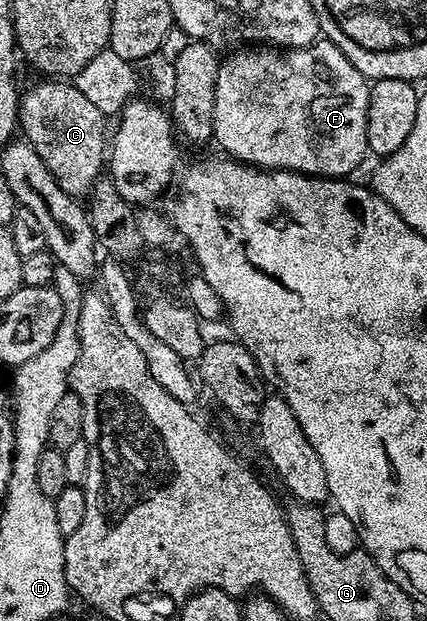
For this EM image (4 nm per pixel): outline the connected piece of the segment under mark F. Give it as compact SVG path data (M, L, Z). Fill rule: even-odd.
M317 39L312 45L306 45L300 49L284 49L275 47L243 47L238 51L231 51L228 57L222 58L219 70L217 71L217 87L215 88L215 102L213 103L213 141L223 148L222 152L226 156L233 157L237 161L244 161L246 165L254 165L261 169L284 169L285 171L293 171L294 173L308 173L310 177L334 177L336 179L347 179L352 176L351 172L362 163L366 157L369 157L367 148L367 112L369 111L369 95L371 94L371 85L368 78L361 75L361 71L357 71L357 67L353 67L353 63L349 63L349 59L345 59L345 55L329 40Z

